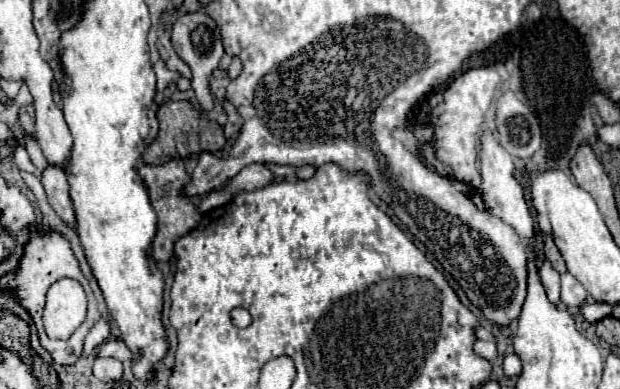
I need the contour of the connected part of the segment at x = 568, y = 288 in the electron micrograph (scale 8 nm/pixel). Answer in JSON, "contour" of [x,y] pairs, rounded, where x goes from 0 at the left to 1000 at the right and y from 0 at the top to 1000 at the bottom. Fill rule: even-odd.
{"contour":[[[908,702],[905,707],[905,779],[915,789],[937,789],[944,779],[947,763],[947,743],[921,707],[921,702]]]}

